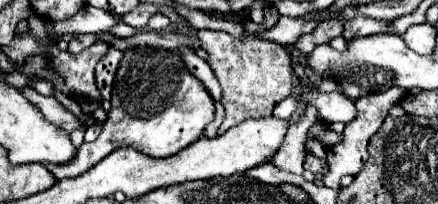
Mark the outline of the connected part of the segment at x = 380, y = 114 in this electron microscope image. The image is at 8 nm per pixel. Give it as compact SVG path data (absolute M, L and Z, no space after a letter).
M394 86L394 88L386 90L386 92L368 94L368 96L362 96L362 98L358 98L358 100L354 100L356 112L358 112L356 118L346 124L344 134L342 134L342 142L338 142L336 146L328 148L328 152L326 152L326 154L328 154L326 158L328 158L328 162L330 162L330 172L324 176L324 184L326 184L326 186L330 186L330 188L340 188L338 182L340 182L340 178L342 178L344 174L358 174L358 170L360 170L360 168L366 164L366 160L368 160L368 140L380 130L380 126L382 126L384 118L388 116L390 108L396 106L404 96L406 96L406 90Z

